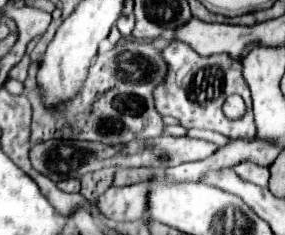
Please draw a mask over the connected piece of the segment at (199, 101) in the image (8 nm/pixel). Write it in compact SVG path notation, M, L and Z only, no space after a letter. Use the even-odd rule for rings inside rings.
M172 41L170 47L164 49L162 57L166 59L170 71L166 77L166 85L156 87L156 109L160 115L172 115L184 125L186 129L210 129L218 131L232 139L252 137L256 133L254 119L252 119L252 101L250 101L250 89L242 77L242 63L234 61L230 55L210 55L202 57L196 51L192 51L182 41ZM238 93L246 101L246 113L242 119L228 119L222 113L222 103L226 95Z

